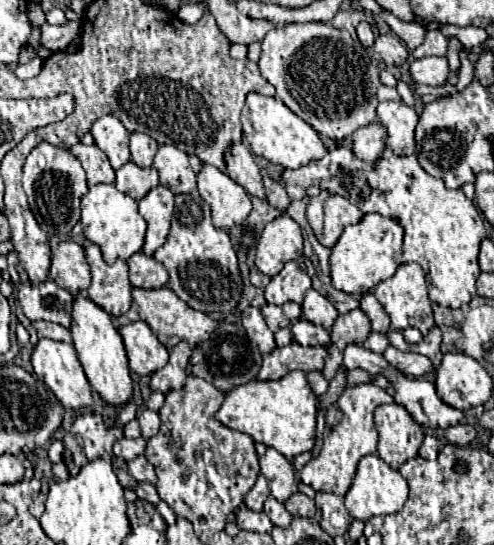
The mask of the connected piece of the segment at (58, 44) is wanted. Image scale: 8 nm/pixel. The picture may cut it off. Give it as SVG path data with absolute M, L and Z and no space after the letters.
M66 20L64 24L44 24L40 44L52 52L66 50L72 40L80 38L80 20Z

